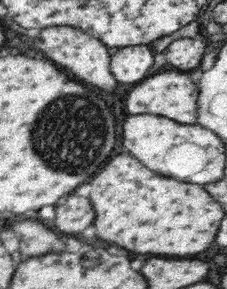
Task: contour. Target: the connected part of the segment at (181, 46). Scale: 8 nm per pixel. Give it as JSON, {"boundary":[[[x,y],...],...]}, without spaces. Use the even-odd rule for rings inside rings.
{"boundary":[[[203,36],[172,41],[163,51],[167,67],[176,67],[181,71],[194,70],[203,61],[206,45]]]}

